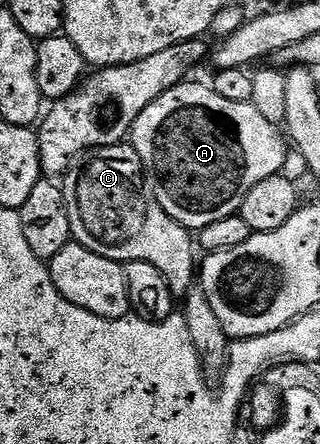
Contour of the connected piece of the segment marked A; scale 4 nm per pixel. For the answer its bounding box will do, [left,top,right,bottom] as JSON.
[131,81,299,234]

